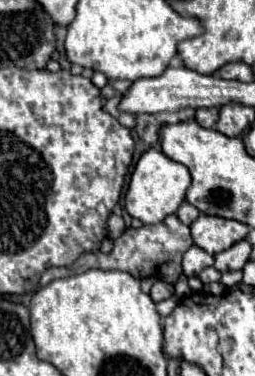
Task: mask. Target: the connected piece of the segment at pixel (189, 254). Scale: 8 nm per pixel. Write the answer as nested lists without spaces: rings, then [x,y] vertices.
[[[191,246],[183,256],[183,272],[187,276],[197,276],[203,268],[213,266],[213,256],[201,250],[199,246]]]

